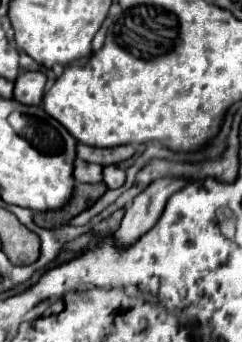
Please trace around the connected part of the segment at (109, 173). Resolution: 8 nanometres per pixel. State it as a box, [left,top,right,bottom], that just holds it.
[102,165,126,189]

